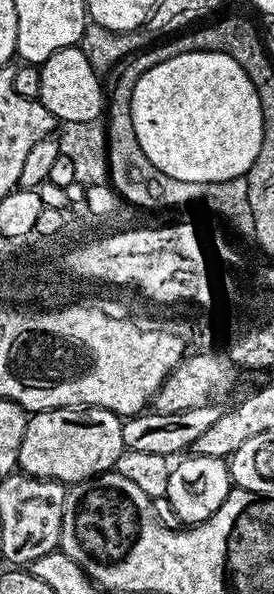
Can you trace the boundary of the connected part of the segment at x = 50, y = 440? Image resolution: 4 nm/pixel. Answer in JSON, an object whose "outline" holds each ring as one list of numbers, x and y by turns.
{"outline":[[95,405,68,409,39,408,29,414,26,422,23,441,19,447,17,468,30,477,61,483,88,481,100,473,111,472,124,450,122,423,123,418,119,417,118,414]]}

